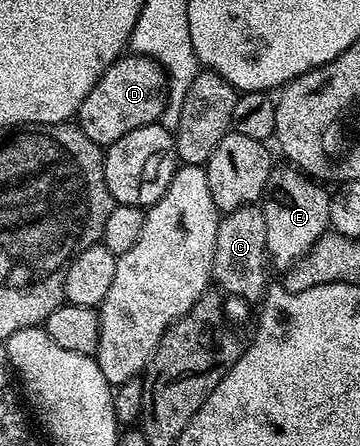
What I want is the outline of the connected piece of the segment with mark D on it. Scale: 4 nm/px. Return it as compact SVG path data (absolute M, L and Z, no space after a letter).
M122 55L114 65L107 67L107 71L103 71L99 83L95 83L91 91L87 91L87 99L83 99L83 103L77 109L75 123L81 128L83 135L91 139L91 143L107 147L115 143L115 139L123 139L127 131L135 131L135 127L160 122L161 113L165 108L167 108L167 78L164 69L149 57Z

